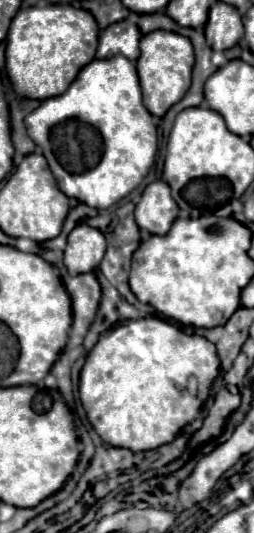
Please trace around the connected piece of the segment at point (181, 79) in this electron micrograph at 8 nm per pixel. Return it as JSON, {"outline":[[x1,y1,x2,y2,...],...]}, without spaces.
{"outline":[[154,30,150,34,144,34,140,40,140,58,136,62,144,106,150,110,152,116,162,118,172,104,176,104,190,88,190,74,194,66,194,50,188,38,166,32,166,30]]}

